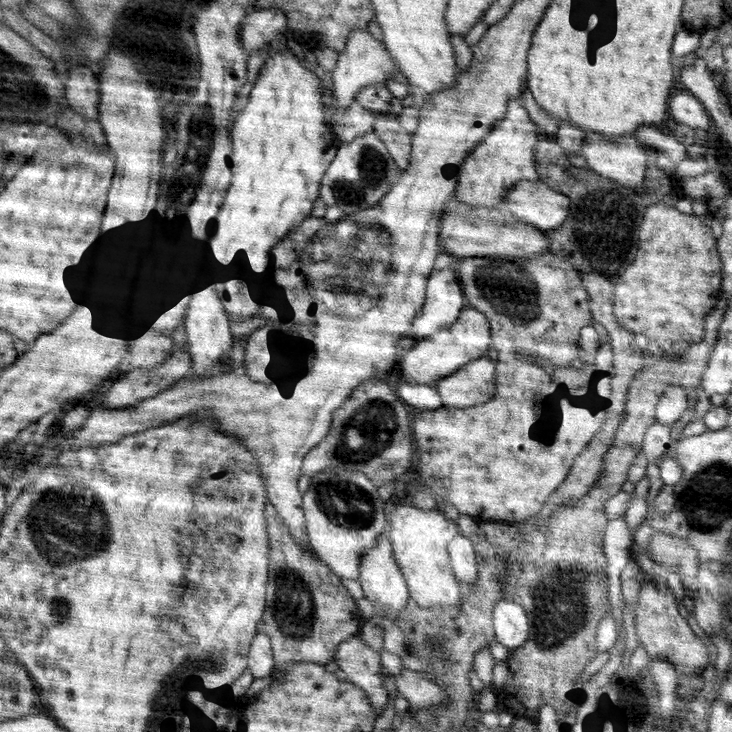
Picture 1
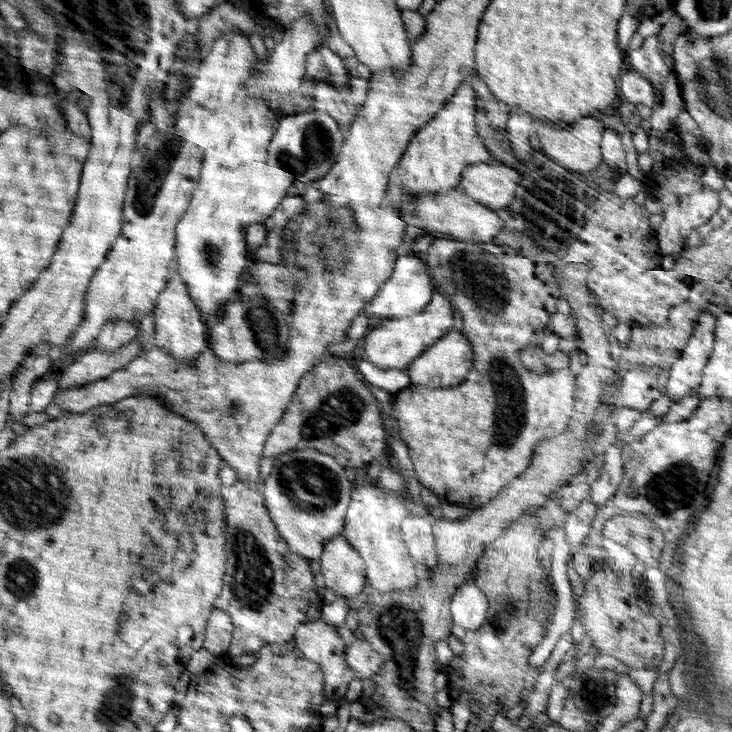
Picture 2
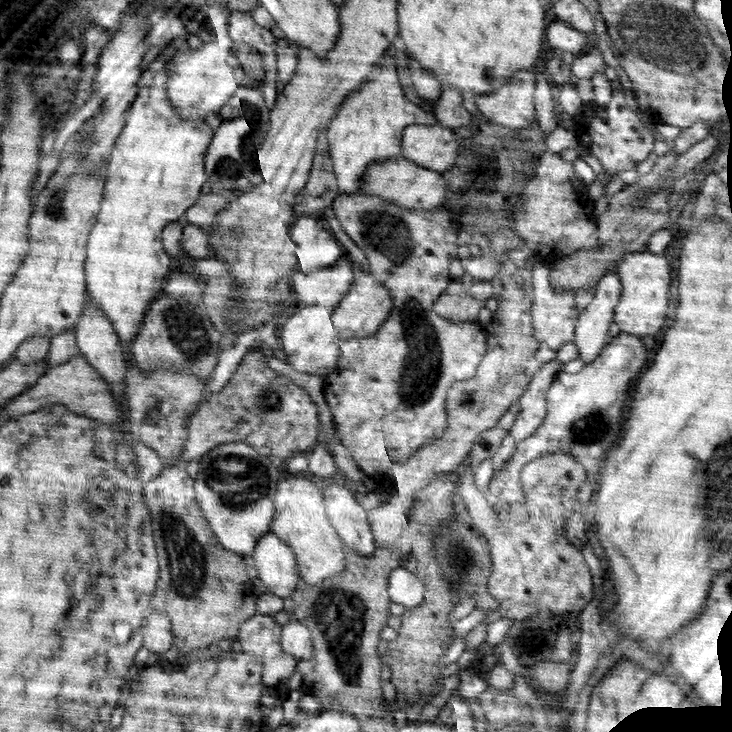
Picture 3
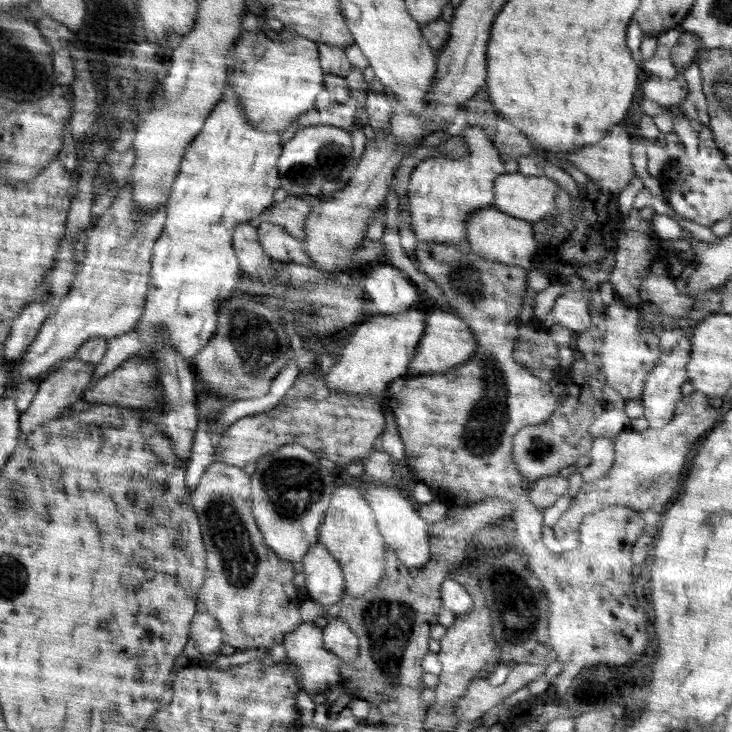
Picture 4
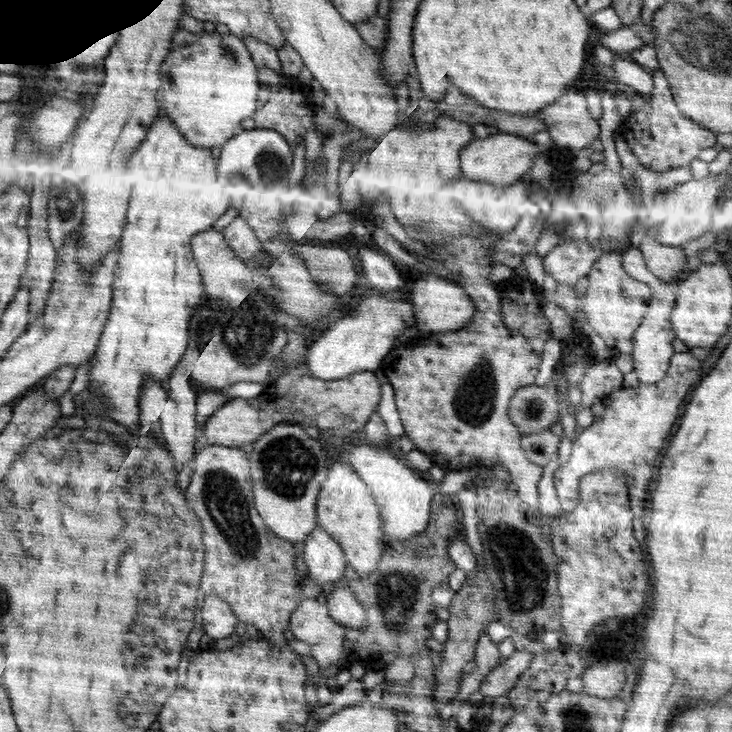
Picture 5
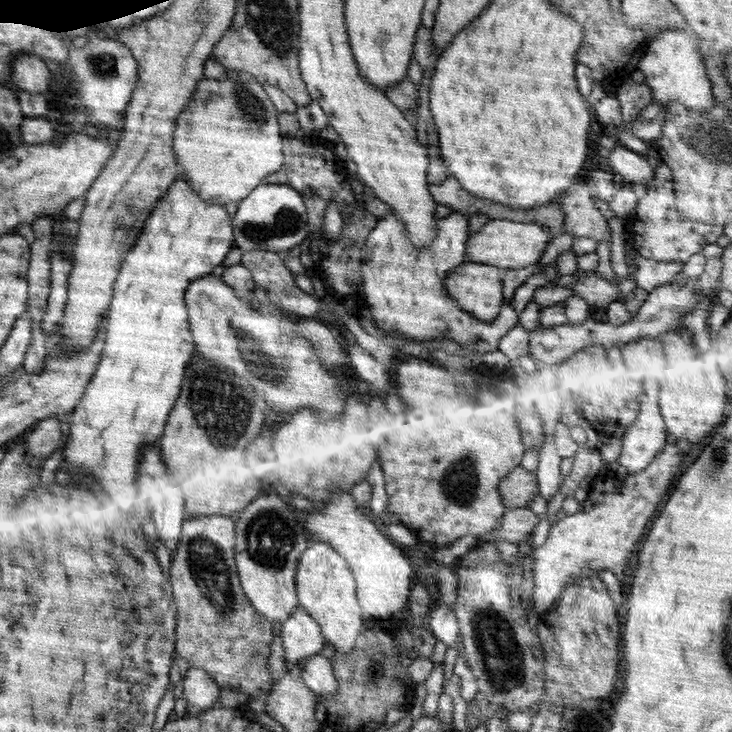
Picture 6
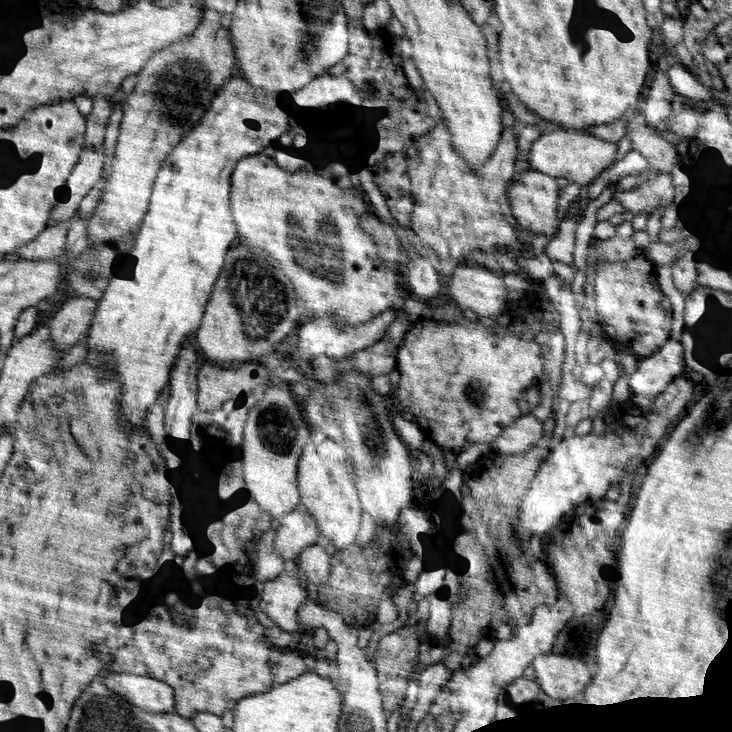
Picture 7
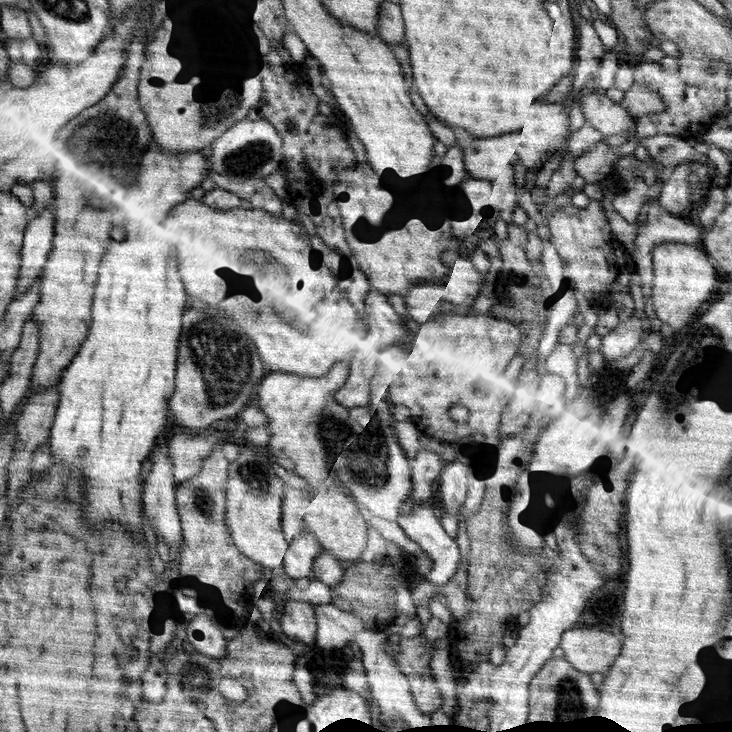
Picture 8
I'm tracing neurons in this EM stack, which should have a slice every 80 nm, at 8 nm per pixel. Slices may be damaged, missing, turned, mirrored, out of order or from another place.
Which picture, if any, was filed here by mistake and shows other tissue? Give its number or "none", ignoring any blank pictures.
none

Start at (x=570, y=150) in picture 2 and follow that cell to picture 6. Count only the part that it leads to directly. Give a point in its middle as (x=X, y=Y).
(x=582, y=218)

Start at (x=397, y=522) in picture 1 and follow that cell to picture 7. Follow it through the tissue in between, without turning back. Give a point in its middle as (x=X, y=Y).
(x=327, y=489)

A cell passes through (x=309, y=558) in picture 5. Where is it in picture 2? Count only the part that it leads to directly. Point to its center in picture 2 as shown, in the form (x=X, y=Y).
(x=344, y=570)

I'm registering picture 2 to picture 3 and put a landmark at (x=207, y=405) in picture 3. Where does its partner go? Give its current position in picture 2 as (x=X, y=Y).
(x=282, y=411)

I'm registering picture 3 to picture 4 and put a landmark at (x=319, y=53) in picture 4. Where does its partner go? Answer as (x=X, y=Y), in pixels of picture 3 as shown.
(x=227, y=19)

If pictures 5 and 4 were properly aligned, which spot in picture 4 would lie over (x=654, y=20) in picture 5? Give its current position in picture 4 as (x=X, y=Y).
(x=703, y=71)

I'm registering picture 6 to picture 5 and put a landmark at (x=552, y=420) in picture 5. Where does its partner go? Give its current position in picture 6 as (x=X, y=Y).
(x=538, y=503)

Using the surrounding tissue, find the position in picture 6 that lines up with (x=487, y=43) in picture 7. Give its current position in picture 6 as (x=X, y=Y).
(x=424, y=140)

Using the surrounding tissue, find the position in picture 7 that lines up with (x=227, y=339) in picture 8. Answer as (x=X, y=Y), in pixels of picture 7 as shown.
(x=266, y=285)

